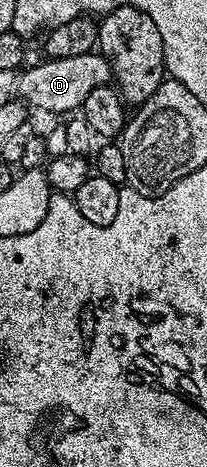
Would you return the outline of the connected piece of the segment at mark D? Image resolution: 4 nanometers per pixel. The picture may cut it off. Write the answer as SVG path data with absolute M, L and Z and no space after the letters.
M99 53L82 57L62 57L61 59L45 58L44 63L23 70L17 81L16 95L29 108L37 107L40 111L70 111L83 108L86 97L94 93L94 89L107 87L113 82L112 65Z

